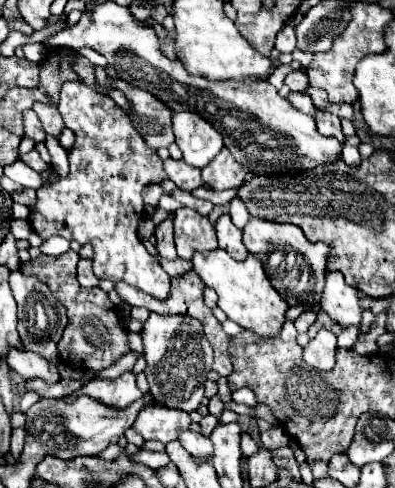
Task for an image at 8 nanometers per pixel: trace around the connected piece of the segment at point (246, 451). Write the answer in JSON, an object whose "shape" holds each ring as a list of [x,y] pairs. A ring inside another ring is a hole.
{"shape":[[[242,432],[240,449],[241,449],[241,453],[245,457],[250,457],[252,454],[258,451],[259,446],[247,433]]]}

